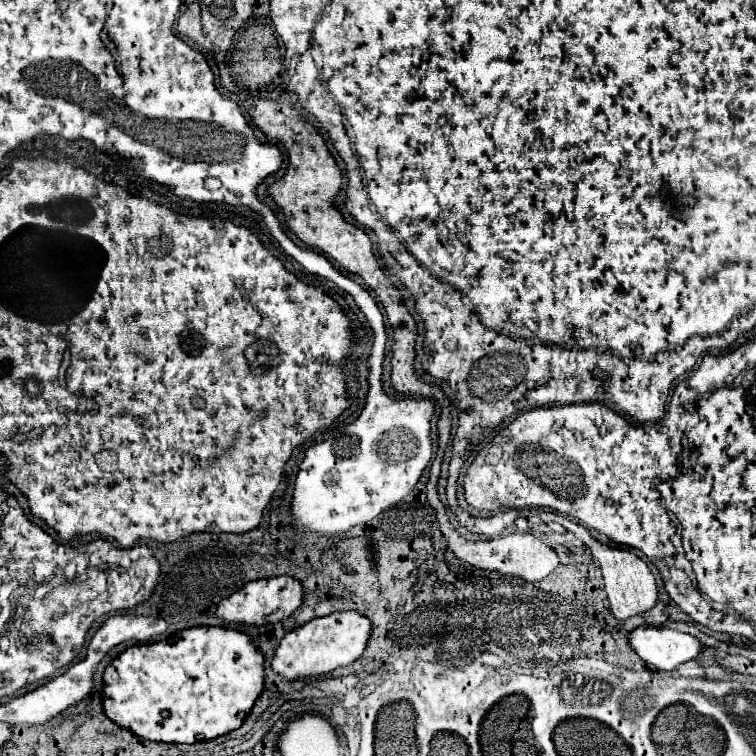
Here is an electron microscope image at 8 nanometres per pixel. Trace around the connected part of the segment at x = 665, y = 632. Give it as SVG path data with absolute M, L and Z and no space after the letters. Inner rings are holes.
M652 625L628 633L628 643L640 659L662 671L676 669L680 663L694 659L702 649L702 643L692 635Z

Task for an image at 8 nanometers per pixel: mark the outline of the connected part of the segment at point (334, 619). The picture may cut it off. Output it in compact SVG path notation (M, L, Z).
M336 611L326 617L316 617L284 635L272 657L272 671L286 679L326 675L338 667L354 663L366 649L368 637L370 621L356 611Z

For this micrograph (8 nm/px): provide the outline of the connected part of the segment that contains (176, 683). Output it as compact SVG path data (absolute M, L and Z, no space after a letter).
M190 627L180 631L178 641L156 641L126 647L102 675L102 707L116 725L138 733L138 737L162 743L194 743L198 735L214 739L238 729L250 713L264 687L262 653L256 643L236 629Z

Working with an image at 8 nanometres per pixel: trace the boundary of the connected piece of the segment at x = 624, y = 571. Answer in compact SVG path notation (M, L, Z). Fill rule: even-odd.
M542 511L541 520L545 523L561 523L563 527L566 527L566 531L572 531L588 549L592 549L594 559L600 563L600 569L602 569L602 575L604 575L604 591L606 591L606 595L608 595L610 609L612 609L612 615L614 615L616 619L628 619L628 617L632 617L632 615L646 613L648 609L652 609L652 607L656 605L656 601L658 601L656 579L654 579L654 575L650 573L648 565L646 565L638 555L596 541L586 527L582 527L582 525L578 525L578 523L574 523L574 521L570 519Z

